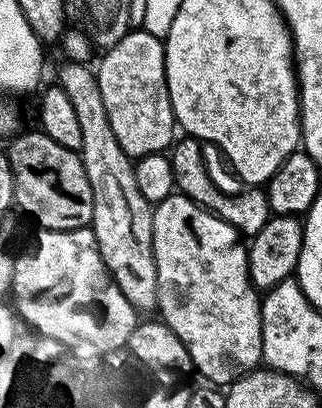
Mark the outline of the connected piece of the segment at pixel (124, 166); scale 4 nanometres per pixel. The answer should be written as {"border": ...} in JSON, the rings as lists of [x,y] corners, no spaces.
{"border":[[[64,63],[64,68],[59,72],[57,84],[68,95],[69,102],[73,104],[73,111],[77,114],[79,132],[81,134],[81,146],[78,153],[83,157],[85,174],[89,174],[89,186],[93,186],[93,218],[90,229],[95,234],[95,241],[99,247],[101,258],[105,266],[111,271],[113,282],[125,294],[125,298],[140,313],[154,313],[159,306],[159,279],[157,278],[157,262],[153,254],[153,206],[137,190],[137,178],[135,177],[135,165],[132,157],[121,150],[117,138],[113,134],[113,126],[109,126],[109,114],[105,114],[105,102],[101,102],[101,86],[98,75],[93,74],[90,67]]]}

